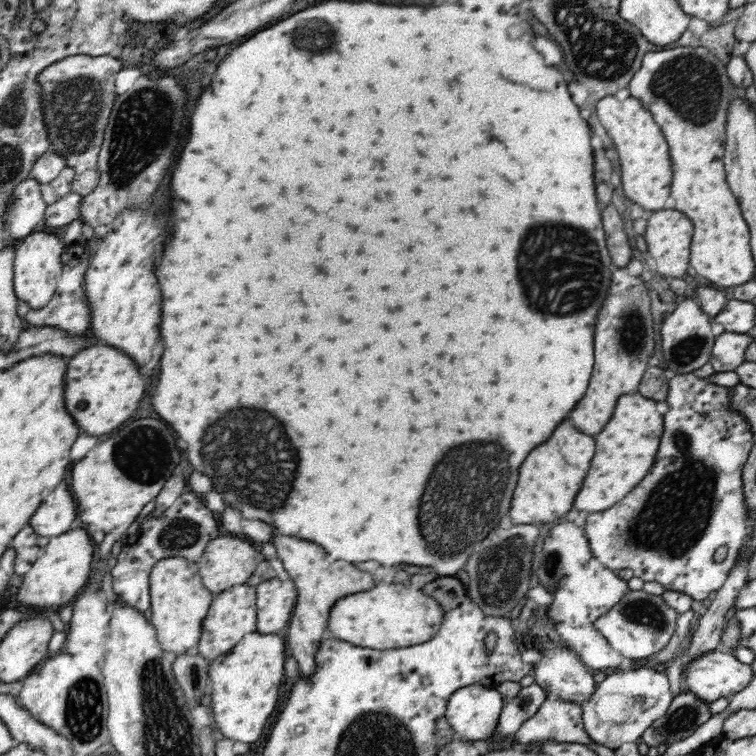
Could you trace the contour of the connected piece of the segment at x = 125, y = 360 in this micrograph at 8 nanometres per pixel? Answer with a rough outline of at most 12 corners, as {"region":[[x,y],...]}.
{"region":[[112,345],[68,362],[66,406],[92,436],[136,410],[148,374]]}

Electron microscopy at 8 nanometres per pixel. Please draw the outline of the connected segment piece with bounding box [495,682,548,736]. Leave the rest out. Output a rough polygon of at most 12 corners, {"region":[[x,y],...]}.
{"region":[[535,682],[504,706],[495,734],[514,736],[546,702]]}

